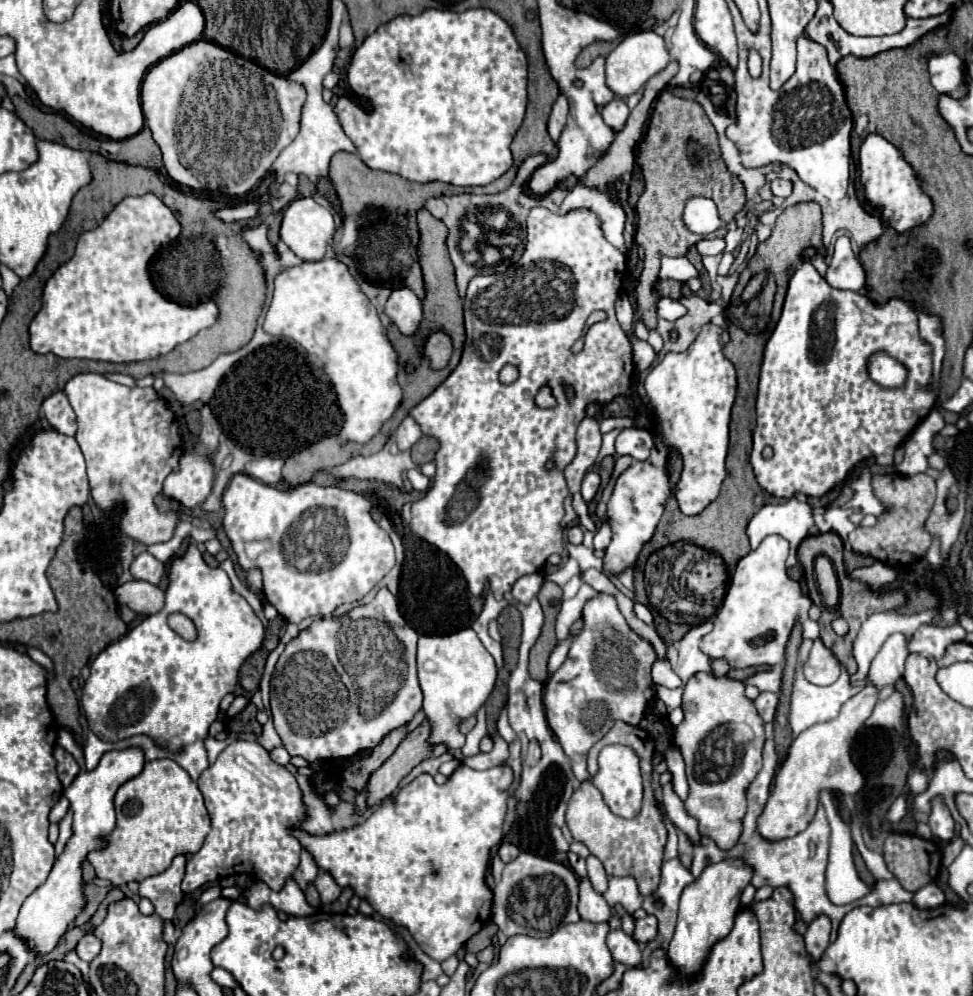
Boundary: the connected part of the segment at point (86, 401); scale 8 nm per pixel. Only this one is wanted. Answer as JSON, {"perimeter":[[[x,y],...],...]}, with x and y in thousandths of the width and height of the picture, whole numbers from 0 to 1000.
{"perimeter":[[[99,374],[76,377],[68,385],[66,395],[72,401],[72,407],[78,415],[78,445],[82,447],[84,457],[88,461],[92,493],[101,511],[105,515],[115,517],[121,523],[123,533],[138,543],[144,543],[148,547],[173,543],[183,523],[175,515],[164,515],[158,507],[158,501],[166,493],[166,486],[174,475],[185,469],[187,437],[179,413],[171,409],[171,403],[156,389],[127,389]]]}

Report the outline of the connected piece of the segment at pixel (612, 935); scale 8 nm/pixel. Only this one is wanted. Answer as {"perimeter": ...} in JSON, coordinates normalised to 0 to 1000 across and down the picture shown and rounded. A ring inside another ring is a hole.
{"perimeter":[[[635,921],[627,923],[627,937],[625,937],[625,953],[631,961],[631,965],[641,967],[645,971],[658,969],[660,955],[656,953],[656,947],[652,945],[650,939],[639,935],[639,927]]]}

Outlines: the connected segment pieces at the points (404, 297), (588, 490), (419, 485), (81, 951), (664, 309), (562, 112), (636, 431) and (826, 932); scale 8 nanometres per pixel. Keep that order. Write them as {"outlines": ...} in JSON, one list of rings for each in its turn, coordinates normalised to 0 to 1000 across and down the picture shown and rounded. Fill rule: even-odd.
{"outlines":[[[[417,286],[403,290],[397,302],[397,316],[415,336],[423,336],[434,320],[434,306],[430,296],[423,294],[423,290]]],[[[606,473],[606,475],[600,479],[600,483],[598,483],[598,499],[600,499],[602,503],[606,503],[606,501],[613,497],[615,489],[617,489],[617,477],[615,477],[613,473]]],[[[421,471],[421,473],[417,475],[417,479],[419,479],[419,483],[423,485],[423,489],[425,489],[428,493],[438,493],[440,487],[442,487],[442,481],[440,481],[438,477],[434,477],[430,471]]],[[[90,937],[90,939],[86,939],[86,941],[80,945],[80,949],[78,949],[76,955],[80,957],[80,961],[82,961],[84,965],[95,965],[95,963],[103,957],[103,945],[101,945],[95,937]]],[[[687,298],[676,300],[674,308],[676,308],[676,318],[687,320],[687,322],[695,322],[697,318],[701,318],[705,314],[705,308],[701,304],[697,304],[693,300],[687,300]]],[[[576,95],[569,103],[565,119],[563,119],[563,134],[565,134],[569,144],[573,144],[573,138],[582,126],[582,119],[584,119],[584,101],[580,95]]],[[[658,429],[639,431],[633,439],[633,457],[650,457],[656,463],[664,463],[668,459],[670,449],[670,437]]],[[[841,919],[837,925],[830,927],[830,933],[826,937],[826,947],[835,963],[841,963],[847,953],[851,951],[853,941],[853,923],[851,919]]]]}

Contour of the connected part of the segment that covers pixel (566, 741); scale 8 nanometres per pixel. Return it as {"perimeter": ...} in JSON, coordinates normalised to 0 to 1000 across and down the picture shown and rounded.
{"perimeter":[[[615,595],[602,603],[598,626],[598,634],[590,640],[580,670],[559,690],[559,708],[563,728],[586,760],[588,774],[596,784],[604,784],[602,756],[606,750],[627,734],[631,724],[656,728],[674,698],[674,688],[668,680],[670,648],[645,630],[629,597]]]}

